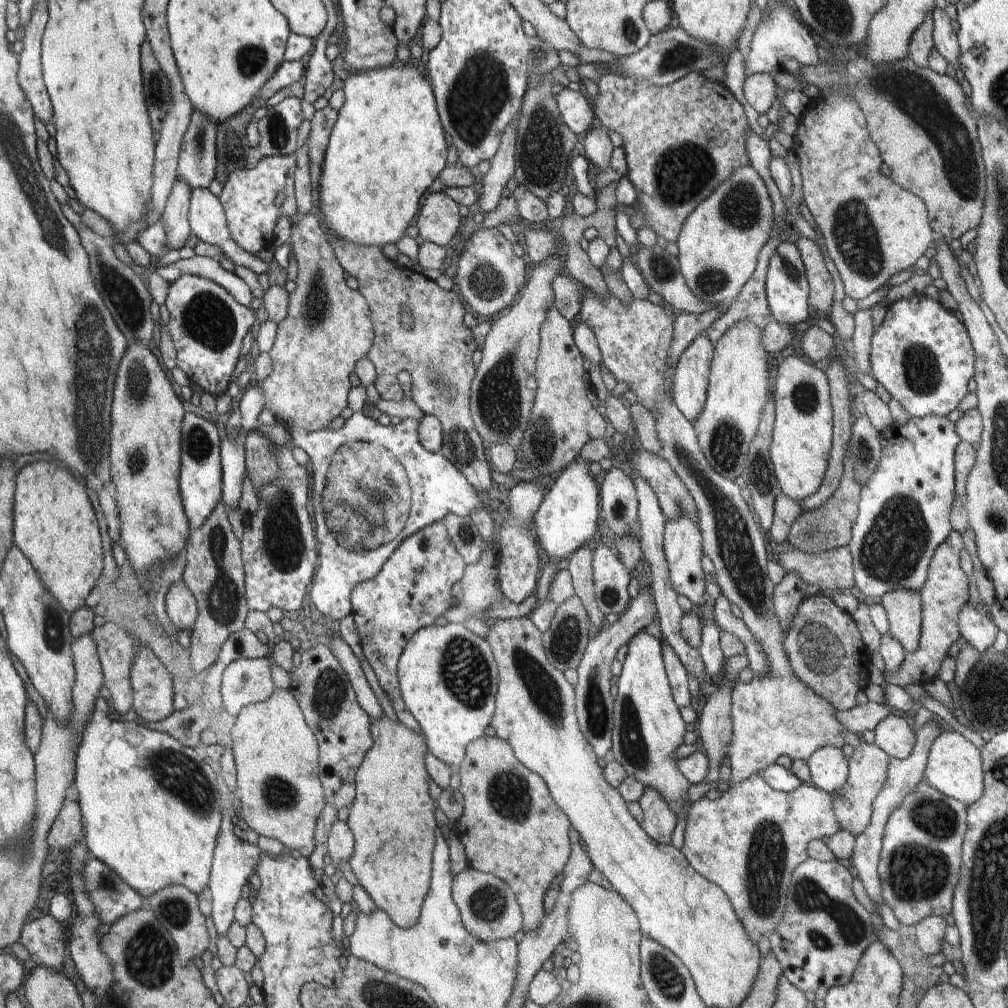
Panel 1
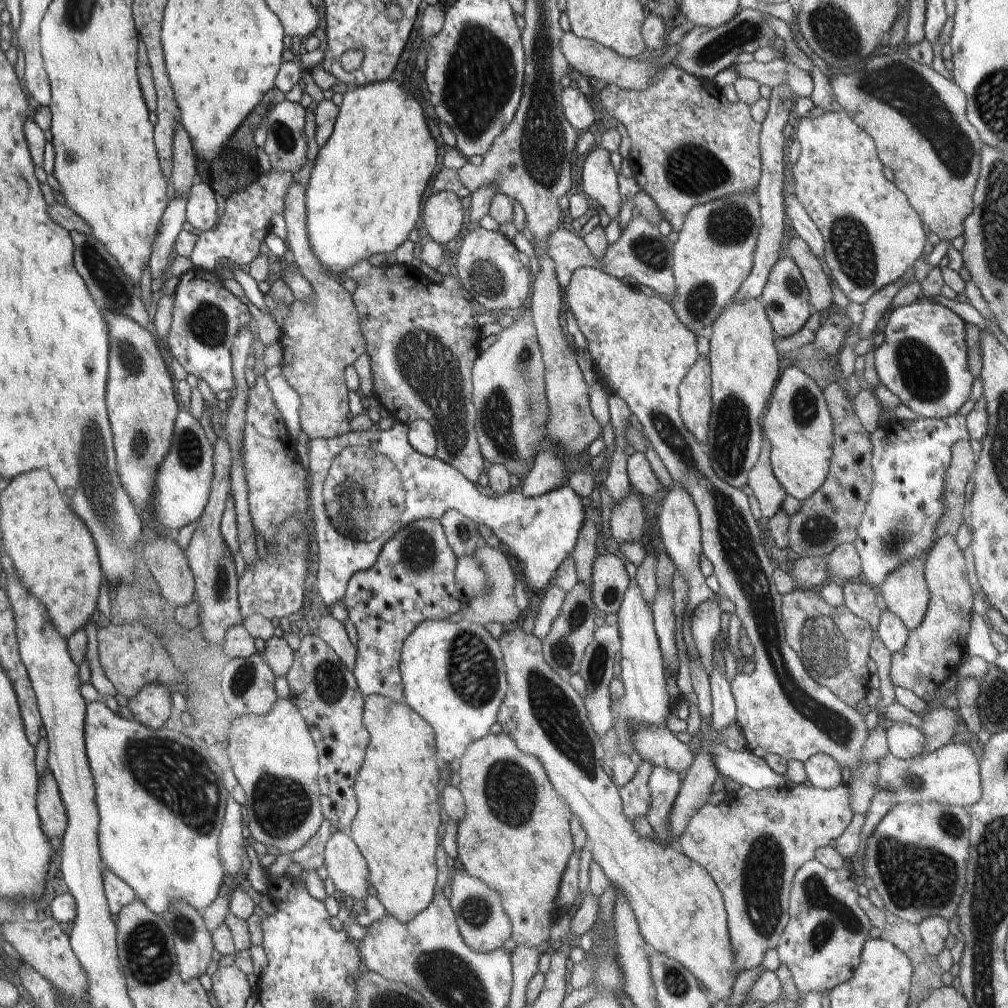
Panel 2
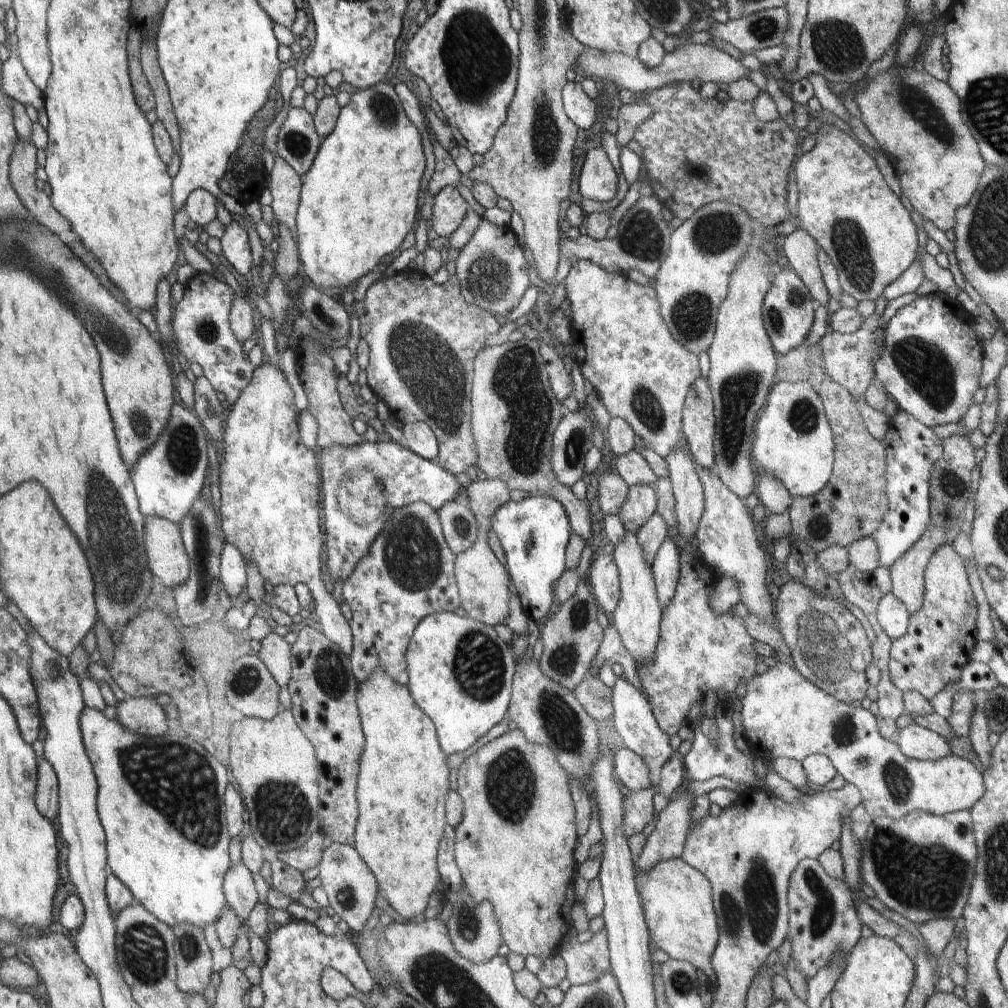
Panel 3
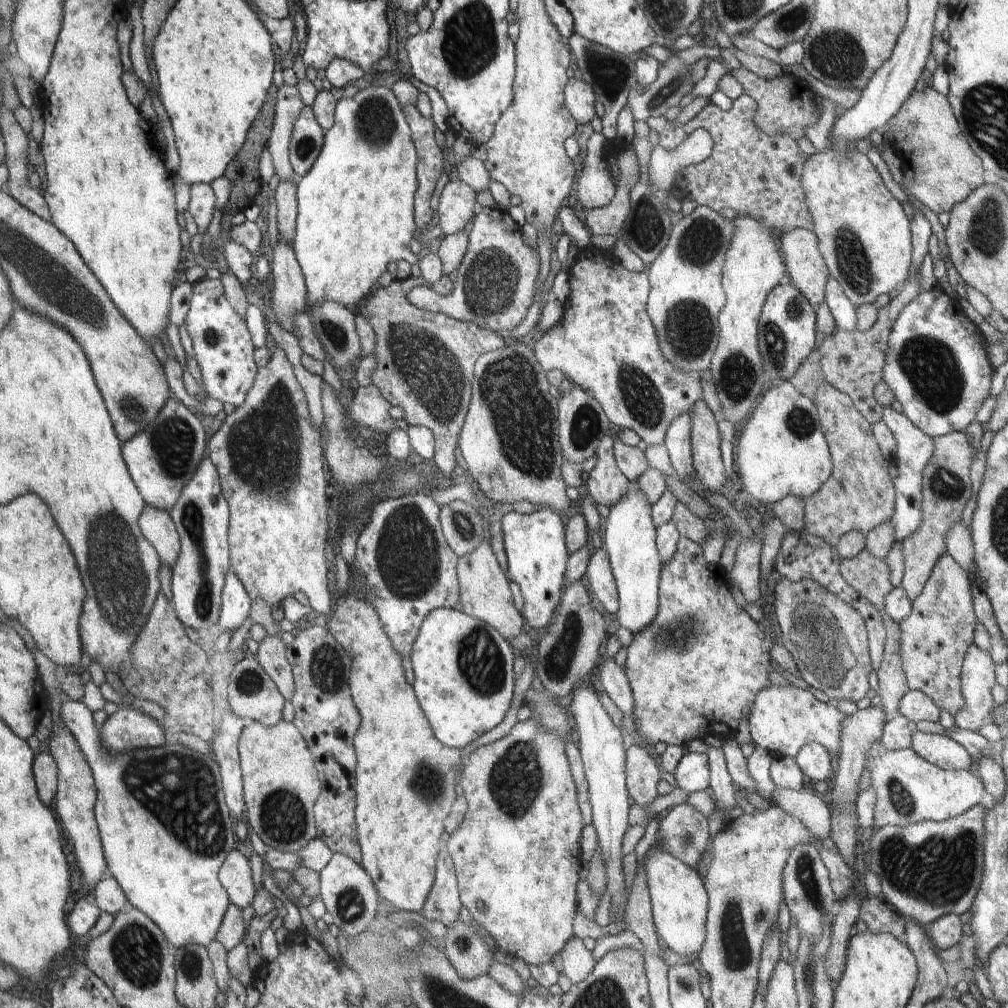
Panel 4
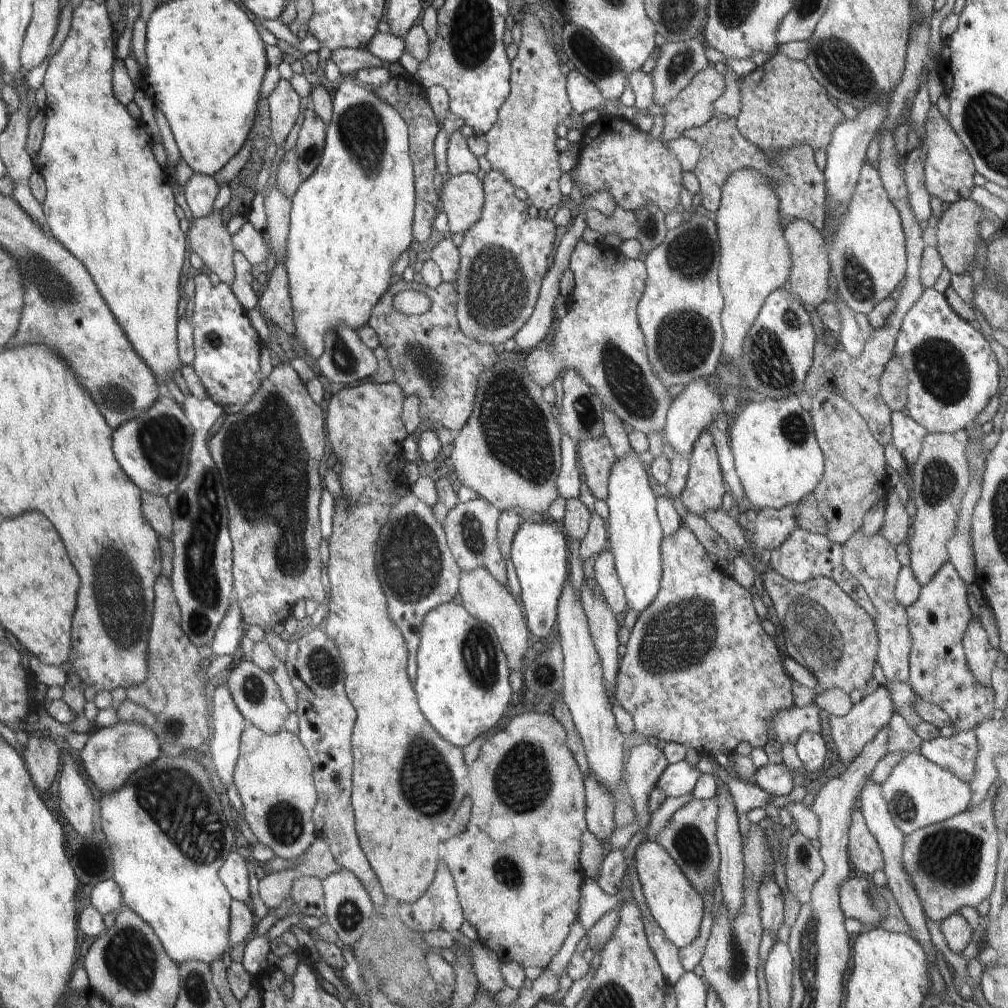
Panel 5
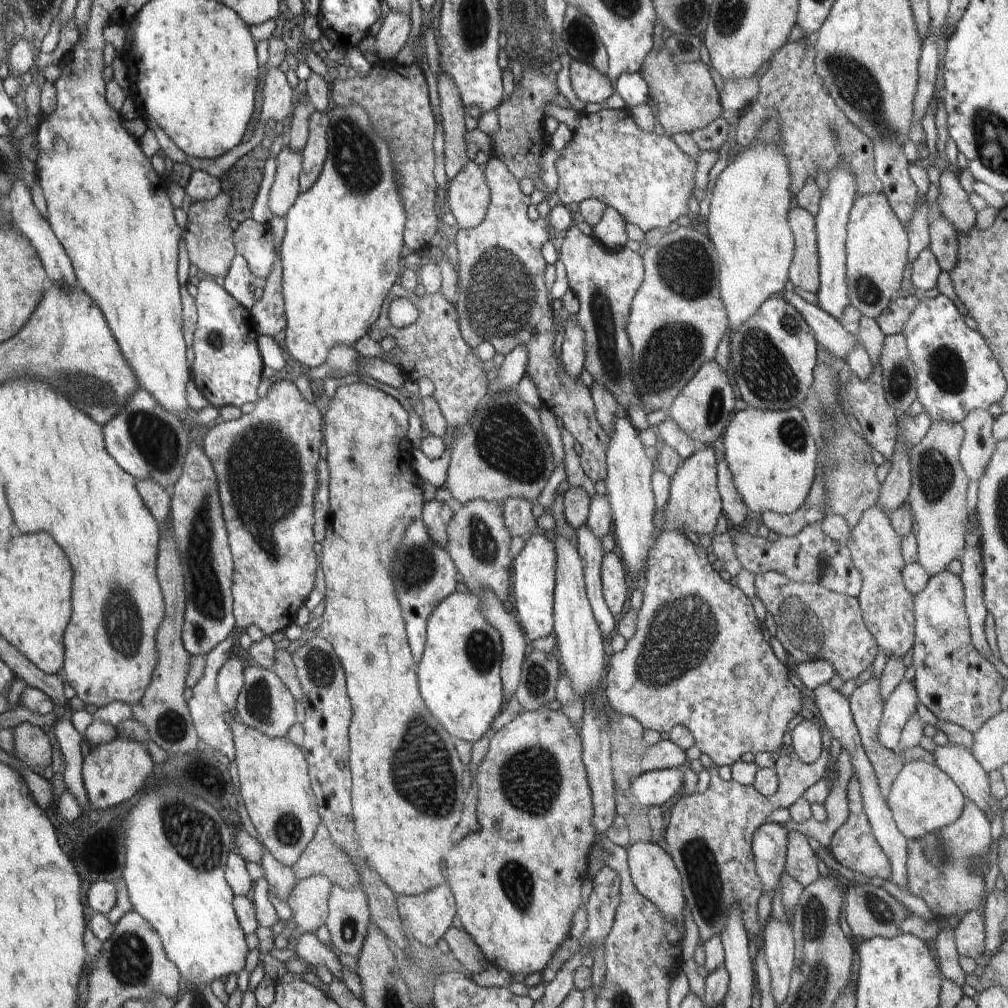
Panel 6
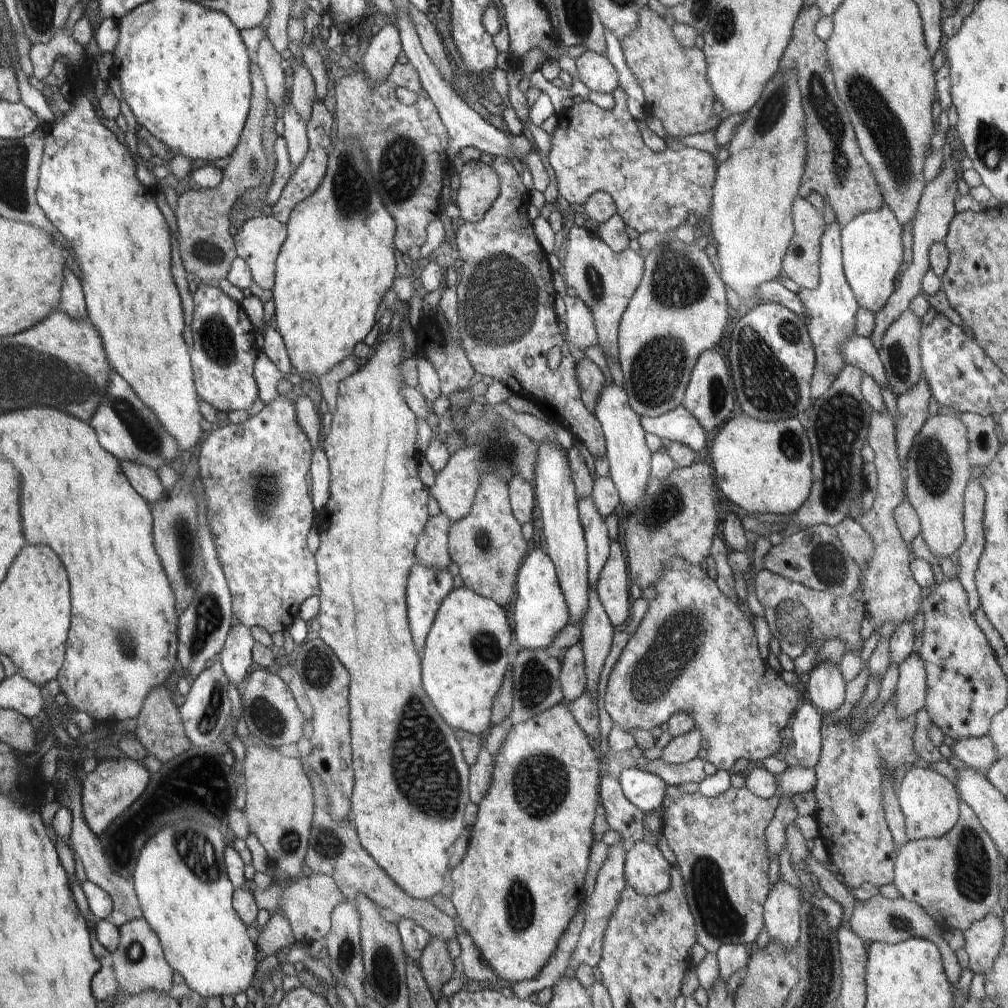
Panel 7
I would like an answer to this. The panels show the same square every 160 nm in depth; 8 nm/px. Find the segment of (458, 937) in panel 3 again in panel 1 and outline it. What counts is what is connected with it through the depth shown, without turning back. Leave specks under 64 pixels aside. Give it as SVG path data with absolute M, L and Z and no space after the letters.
M467 866L454 875L451 888L453 901L458 907L464 928L477 939L489 943L512 939L523 928L522 913L513 890L502 879L490 873L477 871Z

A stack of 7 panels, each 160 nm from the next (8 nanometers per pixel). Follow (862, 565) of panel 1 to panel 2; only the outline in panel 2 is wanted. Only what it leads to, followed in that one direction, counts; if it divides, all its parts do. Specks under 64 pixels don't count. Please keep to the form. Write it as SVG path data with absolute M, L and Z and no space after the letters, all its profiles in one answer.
M964 415L943 419L920 418L886 422L871 434L875 483L867 502L857 539L853 542L861 558L862 577L870 586L879 588L884 579L911 558L928 554L936 538L937 524L943 513L944 471L951 462L951 446L956 441L971 439Z

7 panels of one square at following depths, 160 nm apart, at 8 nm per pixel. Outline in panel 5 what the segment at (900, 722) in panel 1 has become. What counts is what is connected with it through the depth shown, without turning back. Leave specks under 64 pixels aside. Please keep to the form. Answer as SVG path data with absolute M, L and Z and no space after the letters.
M973 729L954 733L950 738L940 736L924 741L920 750L942 770L955 774L966 784L972 782L977 761L977 740Z

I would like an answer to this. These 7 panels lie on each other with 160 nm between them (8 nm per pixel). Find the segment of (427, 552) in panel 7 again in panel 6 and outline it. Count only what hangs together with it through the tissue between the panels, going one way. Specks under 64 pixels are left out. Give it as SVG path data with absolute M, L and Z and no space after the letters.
M437 500L425 501L422 520L429 537L440 547L447 547L447 524L454 514L454 504L443 503Z

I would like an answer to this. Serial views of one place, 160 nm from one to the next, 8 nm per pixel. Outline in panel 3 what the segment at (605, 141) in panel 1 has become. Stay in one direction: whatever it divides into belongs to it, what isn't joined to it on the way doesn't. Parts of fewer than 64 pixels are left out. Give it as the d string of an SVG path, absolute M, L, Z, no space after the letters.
M601 146L591 148L585 154L578 180L579 192L583 198L590 198L590 200L596 200L602 204L616 198L616 192L618 192L617 173Z

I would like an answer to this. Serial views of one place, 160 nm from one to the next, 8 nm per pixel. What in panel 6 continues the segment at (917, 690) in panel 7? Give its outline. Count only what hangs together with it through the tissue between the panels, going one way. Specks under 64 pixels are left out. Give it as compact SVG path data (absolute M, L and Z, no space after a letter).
M901 680L883 704L883 715L878 727L878 740L883 747L898 752L898 743L908 722L916 713L919 698L911 680Z

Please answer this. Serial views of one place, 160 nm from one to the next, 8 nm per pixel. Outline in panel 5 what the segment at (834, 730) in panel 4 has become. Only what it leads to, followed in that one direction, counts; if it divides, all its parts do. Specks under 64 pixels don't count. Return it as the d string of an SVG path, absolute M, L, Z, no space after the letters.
M816 704L804 708L793 706L790 710L776 713L773 725L777 740L782 745L795 744L797 738L804 732L810 731L820 734L820 708Z

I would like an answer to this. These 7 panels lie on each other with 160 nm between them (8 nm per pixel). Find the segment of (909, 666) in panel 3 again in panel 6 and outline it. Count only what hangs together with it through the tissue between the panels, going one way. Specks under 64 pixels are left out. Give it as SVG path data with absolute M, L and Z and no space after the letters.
M944 571L932 575L926 588L914 595L913 613L915 616L915 641L912 647L915 689L919 701L944 723L954 723L974 734L984 723L998 714L1000 694L1005 689L1005 678L996 671L993 664L981 655L972 644L969 620L965 611L965 592L961 578L954 573Z

